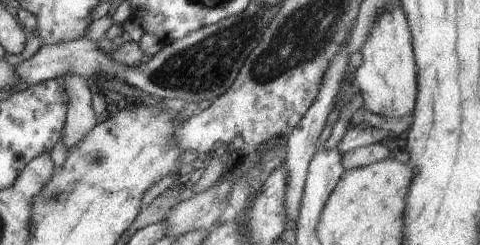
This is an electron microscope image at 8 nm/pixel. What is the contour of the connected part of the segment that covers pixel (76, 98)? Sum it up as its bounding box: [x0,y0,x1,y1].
[62,74,98,151]

